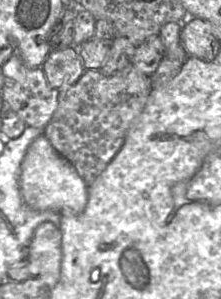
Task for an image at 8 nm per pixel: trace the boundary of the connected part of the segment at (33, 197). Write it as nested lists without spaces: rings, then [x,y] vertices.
[[[42,134],[28,147],[21,163],[20,190],[25,204],[36,210],[60,214],[81,214],[88,203],[89,185],[76,169],[52,147]]]

